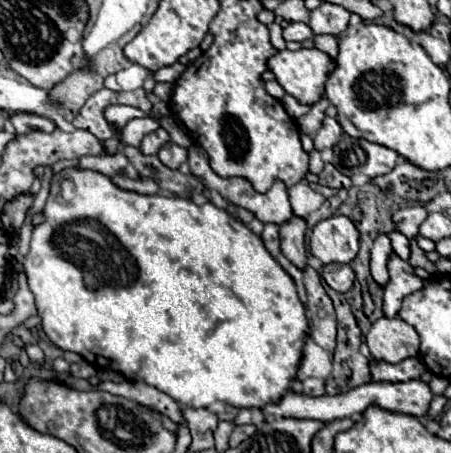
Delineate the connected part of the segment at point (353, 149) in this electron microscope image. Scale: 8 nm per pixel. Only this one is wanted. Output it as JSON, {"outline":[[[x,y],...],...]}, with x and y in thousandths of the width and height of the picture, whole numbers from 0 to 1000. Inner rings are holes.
{"outline":[[[765,300],[738,322],[738,366],[765,384],[809,384],[818,393],[849,389],[885,362],[885,340],[818,309],[787,309]]]}

